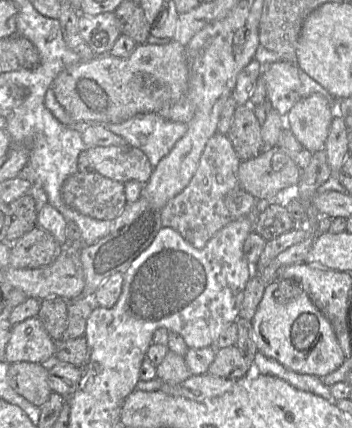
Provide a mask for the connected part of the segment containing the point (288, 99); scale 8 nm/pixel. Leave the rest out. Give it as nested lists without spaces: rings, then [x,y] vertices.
[[[283,60],[273,62],[262,69],[261,76],[266,84],[267,100],[271,109],[281,116],[286,116],[293,105],[302,98],[298,70],[297,64]]]

